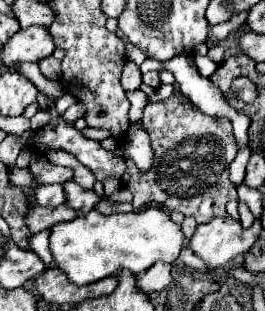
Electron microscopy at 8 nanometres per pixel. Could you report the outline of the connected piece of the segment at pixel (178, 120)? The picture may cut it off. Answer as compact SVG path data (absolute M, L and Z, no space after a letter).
M174 94L166 102L148 104L142 112L142 124L146 132L150 134L152 148L154 148L154 164L148 172L140 172L134 164L128 164L124 188L132 192L134 200L132 206L138 210L144 204L156 204L162 202L168 210L178 210L184 216L194 216L198 224L204 224L212 218L224 218L226 216L226 204L230 200L236 200L236 186L228 180L228 166L236 156L236 140L232 134L232 124L226 118L210 118L202 114L198 108L194 108L184 96Z

